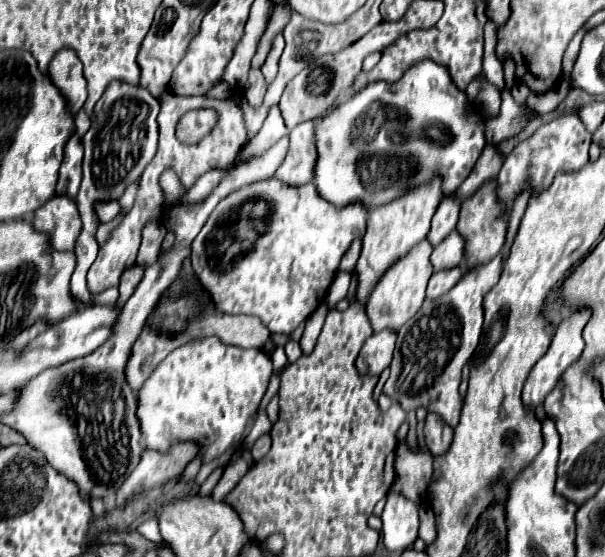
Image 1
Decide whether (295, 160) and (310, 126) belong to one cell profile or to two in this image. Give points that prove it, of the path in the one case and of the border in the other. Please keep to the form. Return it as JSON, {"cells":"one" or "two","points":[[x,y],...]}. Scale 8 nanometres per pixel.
{"cells":"one","points":[[305,143]]}

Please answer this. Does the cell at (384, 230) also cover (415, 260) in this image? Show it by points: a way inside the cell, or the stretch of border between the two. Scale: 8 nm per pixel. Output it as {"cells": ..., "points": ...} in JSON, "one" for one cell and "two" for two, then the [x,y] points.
{"cells":"two","points":[[365,306],[372,291],[374,291],[374,287],[378,285],[384,273],[394,263],[408,255],[418,243],[426,240]]}

